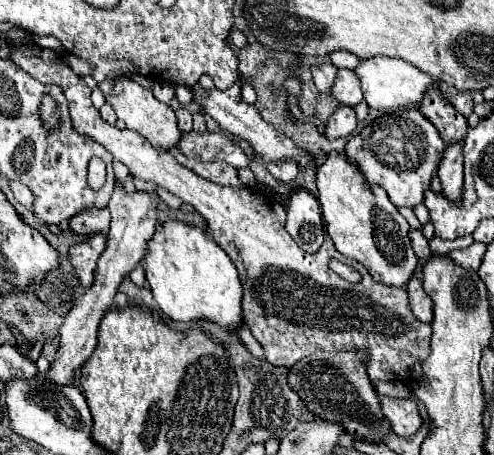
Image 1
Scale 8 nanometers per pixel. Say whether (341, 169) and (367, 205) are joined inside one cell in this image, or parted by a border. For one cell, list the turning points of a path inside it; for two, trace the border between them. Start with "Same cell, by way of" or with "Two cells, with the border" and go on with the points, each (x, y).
Same cell, by way of (348, 196)

